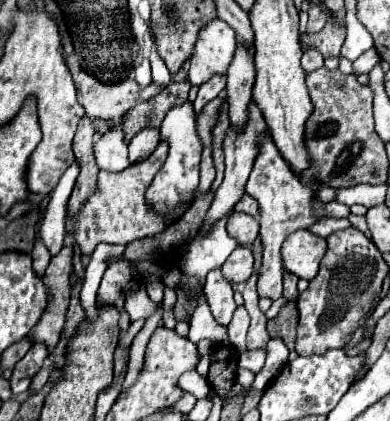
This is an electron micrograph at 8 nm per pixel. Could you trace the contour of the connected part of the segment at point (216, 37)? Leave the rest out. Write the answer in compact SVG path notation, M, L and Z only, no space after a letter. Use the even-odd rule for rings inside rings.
M213 19L201 29L195 51L191 55L189 83L201 87L213 75L223 75L233 61L233 47L237 45L235 31L221 19Z

